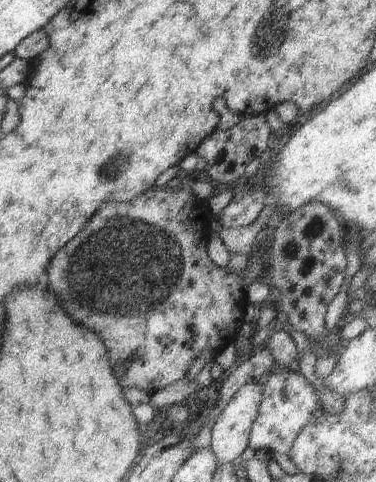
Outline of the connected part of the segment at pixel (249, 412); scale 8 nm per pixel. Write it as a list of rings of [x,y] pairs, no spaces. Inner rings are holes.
[[[253,381],[244,384],[235,394],[233,398],[226,404],[225,408],[219,414],[217,422],[212,426],[210,450],[213,452],[216,466],[224,466],[225,464],[233,464],[237,459],[240,459],[241,454],[248,448],[250,432],[257,418],[257,410],[262,399],[262,384],[261,382],[254,383]]]

